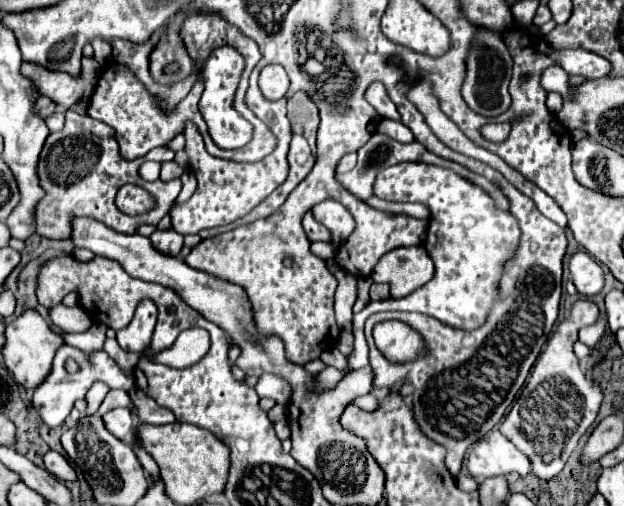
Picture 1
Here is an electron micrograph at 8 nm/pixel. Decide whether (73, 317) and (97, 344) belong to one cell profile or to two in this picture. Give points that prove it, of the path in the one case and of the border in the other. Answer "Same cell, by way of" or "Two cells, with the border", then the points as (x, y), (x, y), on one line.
Two cells, with the border (59, 332), (86, 332), (92, 326), (93, 322)

